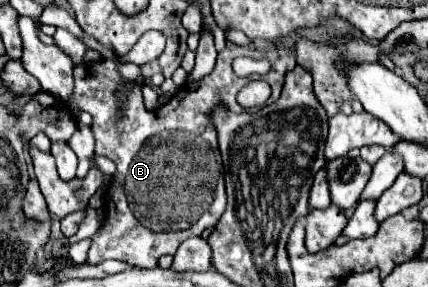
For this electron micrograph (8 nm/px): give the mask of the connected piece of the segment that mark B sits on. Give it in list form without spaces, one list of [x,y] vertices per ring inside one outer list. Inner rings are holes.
[[[147,31],[137,43],[135,43],[135,47],[127,53],[127,55],[123,55],[123,57],[117,57],[117,59],[101,59],[101,61],[95,61],[95,63],[81,63],[81,65],[77,65],[75,67],[75,91],[73,91],[73,97],[75,97],[75,105],[79,107],[79,109],[83,109],[83,111],[87,111],[87,113],[91,113],[93,115],[93,133],[95,133],[95,153],[97,155],[105,155],[105,157],[109,157],[115,165],[117,165],[117,171],[115,171],[115,175],[111,177],[111,183],[109,183],[109,187],[105,189],[105,205],[103,205],[103,213],[105,213],[105,219],[103,219],[103,225],[101,225],[101,229],[91,237],[91,249],[89,249],[89,259],[87,259],[87,263],[93,263],[93,265],[97,265],[97,263],[101,263],[101,261],[105,261],[105,259],[117,259],[117,261],[123,261],[123,263],[127,263],[127,265],[135,265],[135,267],[155,267],[157,265],[157,259],[161,257],[161,255],[175,255],[175,251],[177,251],[177,247],[183,243],[183,239],[187,239],[187,237],[197,237],[197,235],[201,235],[207,227],[215,227],[217,225],[217,221],[221,219],[221,215],[223,215],[223,211],[225,211],[225,203],[227,203],[227,197],[225,197],[225,181],[223,181],[223,161],[221,161],[221,153],[219,153],[219,143],[217,143],[217,135],[215,135],[215,127],[213,127],[213,123],[211,123],[211,111],[213,111],[213,107],[217,107],[217,105],[223,105],[223,107],[227,107],[229,111],[233,111],[233,113],[245,113],[247,109],[243,109],[241,105],[237,105],[235,103],[235,95],[237,95],[237,91],[239,91],[239,87],[243,87],[249,79],[253,79],[253,77],[245,77],[245,79],[241,79],[241,77],[237,77],[235,73],[233,73],[233,69],[231,69],[231,63],[233,63],[233,59],[235,57],[239,57],[239,55],[245,55],[245,57],[255,57],[255,59],[269,59],[271,61],[271,71],[267,73],[267,75],[263,75],[263,77],[257,77],[257,79],[263,79],[263,81],[267,81],[269,85],[271,85],[271,89],[273,89],[273,93],[271,93],[271,97],[269,97],[269,101],[277,101],[279,99],[279,95],[281,95],[281,89],[283,89],[283,81],[285,81],[285,75],[289,73],[289,71],[293,71],[295,69],[295,65],[297,65],[297,61],[295,61],[295,53],[291,53],[289,49],[269,49],[269,51],[257,51],[257,49],[253,49],[253,47],[237,47],[237,45],[233,45],[233,47],[225,47],[221,53],[219,53],[219,57],[217,57],[217,65],[215,65],[215,69],[213,69],[213,73],[211,75],[207,75],[201,83],[187,83],[187,85],[183,85],[173,97],[171,97],[171,101],[167,101],[167,105],[163,105],[163,107],[159,107],[159,109],[155,109],[155,111],[147,111],[145,109],[145,105],[143,105],[143,95],[141,95],[141,85],[139,83],[135,83],[135,81],[127,81],[127,79],[123,79],[121,77],[121,73],[119,73],[119,63],[134,63],[134,64],[145,64],[149,61],[152,61],[156,57],[158,57],[164,50],[166,45],[166,38],[163,33],[159,33],[159,31]],[[123,85],[127,85],[129,87],[129,91],[127,91],[127,101],[119,101],[119,93],[121,93],[121,89],[123,89]]]

